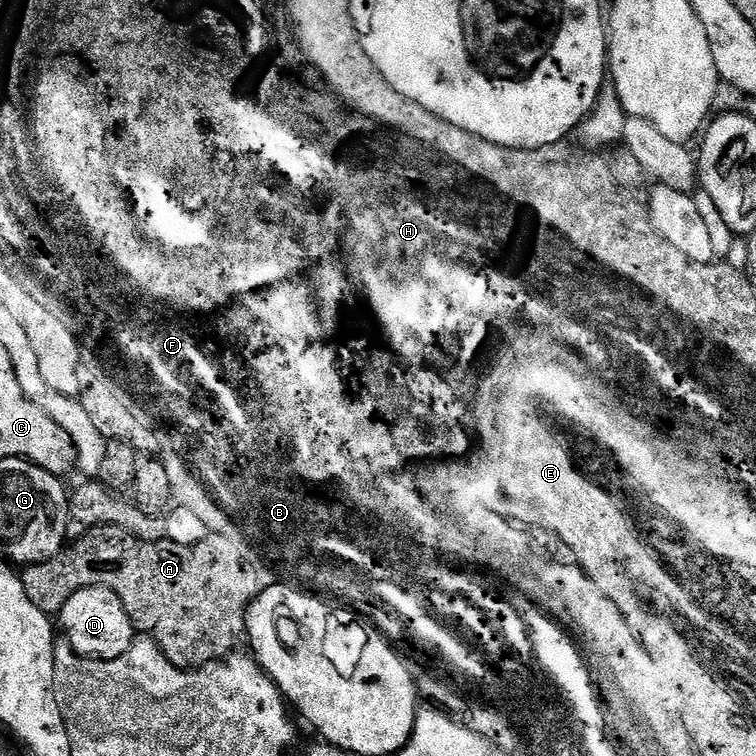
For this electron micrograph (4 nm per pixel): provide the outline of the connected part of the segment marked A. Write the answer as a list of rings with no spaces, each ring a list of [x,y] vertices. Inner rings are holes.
[[[95,528],[73,539],[58,554],[54,554],[54,558],[27,565],[19,577],[26,590],[26,598],[30,598],[38,610],[49,614],[60,613],[64,603],[78,594],[78,590],[110,589],[124,604],[133,629],[153,640],[174,666],[191,670],[233,655],[239,649],[236,647],[240,640],[242,644],[245,639],[248,608],[261,592],[262,583],[243,546],[241,541],[211,534],[194,546],[178,546],[166,538],[158,542],[142,542],[121,528]]]

